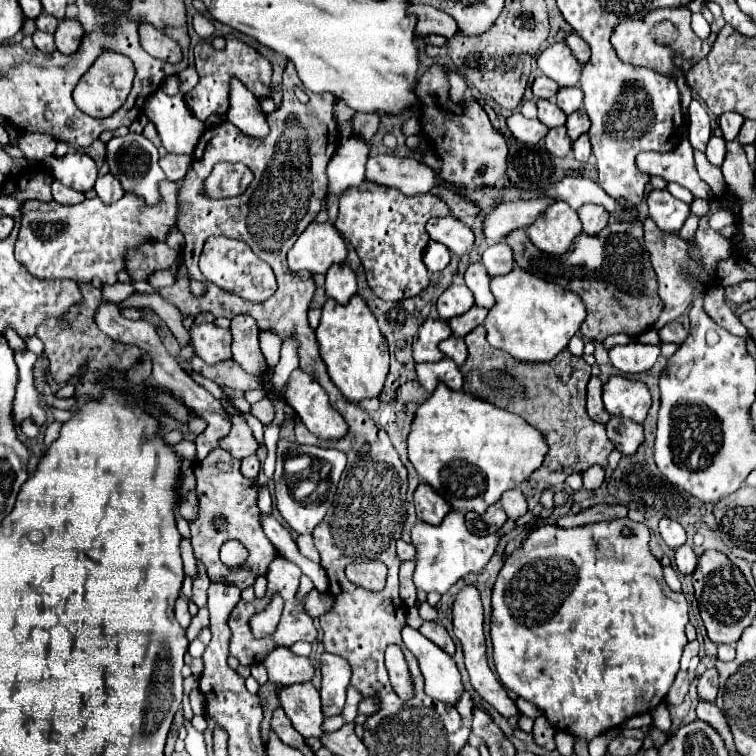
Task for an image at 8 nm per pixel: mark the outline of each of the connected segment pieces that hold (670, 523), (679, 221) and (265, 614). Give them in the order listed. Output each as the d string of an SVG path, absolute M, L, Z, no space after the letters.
M662 518L660 520L660 536L662 540L670 546L670 548L680 548L684 542L686 542L686 532L684 528L676 522L676 520L670 520L670 518Z
M652 190L646 202L654 224L668 234L676 234L690 216L690 206L668 194L668 190Z
M274 594L270 598L270 602L266 604L266 608L258 614L252 616L250 620L250 626L252 626L252 632L258 636L258 638L264 638L264 636L270 636L276 626L278 626L278 620L280 620L280 614L282 614L282 608L284 608L284 598L280 594Z

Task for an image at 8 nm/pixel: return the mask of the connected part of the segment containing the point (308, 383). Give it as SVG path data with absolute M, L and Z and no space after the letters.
M298 368L290 374L286 388L286 402L298 412L300 420L320 440L340 440L348 434L348 424L336 412L324 388L306 372Z

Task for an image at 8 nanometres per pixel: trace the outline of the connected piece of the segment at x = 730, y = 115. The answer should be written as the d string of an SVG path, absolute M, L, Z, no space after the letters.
M726 112L726 114L720 116L718 122L720 122L720 128L722 128L722 138L726 142L730 142L730 140L736 140L744 118L738 112Z

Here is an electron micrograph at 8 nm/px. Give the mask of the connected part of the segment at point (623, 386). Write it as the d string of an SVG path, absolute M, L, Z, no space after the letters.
M610 376L610 380L604 384L604 408L612 416L630 418L642 424L650 410L648 386L640 380Z

